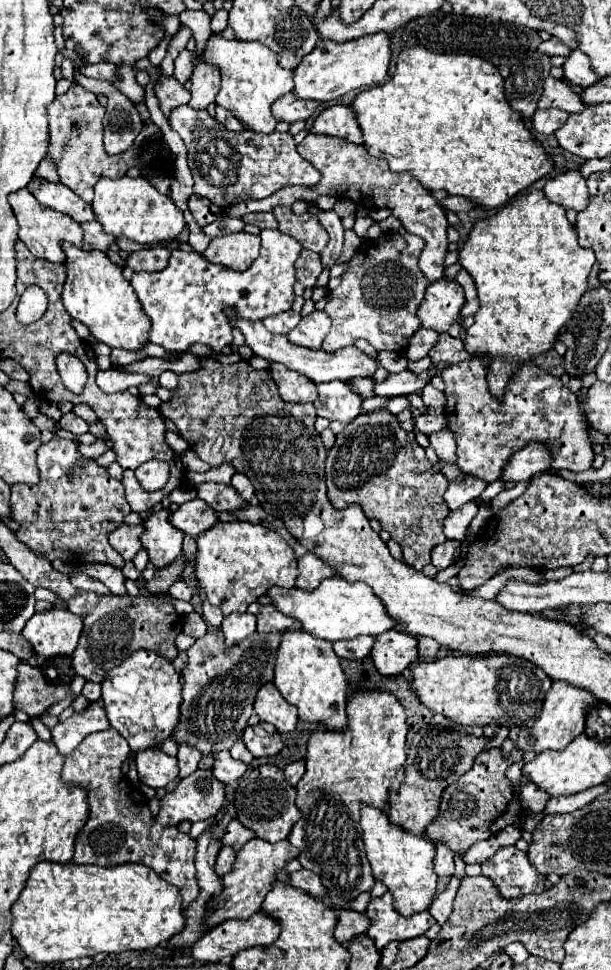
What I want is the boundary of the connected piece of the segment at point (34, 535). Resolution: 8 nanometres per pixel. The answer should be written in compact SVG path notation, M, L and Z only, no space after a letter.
M59 436L51 438L47 444L41 444L37 450L37 466L41 472L41 482L31 486L31 484L17 484L11 488L11 510L13 510L13 520L19 524L19 530L15 536L23 544L27 544L31 550L43 554L47 560L63 560L73 566L81 566L87 562L105 562L115 568L123 568L123 558L119 552L115 552L109 544L109 532L123 524L123 518L131 512L123 484L107 472L107 468L99 466L95 460L83 458L77 450L77 444L71 440L63 440Z

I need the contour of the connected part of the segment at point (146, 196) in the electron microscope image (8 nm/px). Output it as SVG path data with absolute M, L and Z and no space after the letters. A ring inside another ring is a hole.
M101 178L95 184L95 216L101 222L103 230L113 234L117 240L119 238L129 238L139 244L155 244L155 242L165 242L173 240L175 236L181 234L185 228L185 218L183 212L173 204L171 196L165 196L155 190L145 178Z

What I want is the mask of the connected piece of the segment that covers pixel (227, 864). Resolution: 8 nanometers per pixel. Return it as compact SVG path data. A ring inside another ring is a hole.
M223 846L219 856L217 856L217 862L215 862L215 874L217 876L225 876L231 870L233 862L235 862L235 850Z

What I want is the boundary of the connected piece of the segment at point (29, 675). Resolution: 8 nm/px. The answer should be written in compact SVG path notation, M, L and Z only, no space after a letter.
M19 664L19 680L15 684L15 710L27 712L31 718L41 716L49 706L65 698L69 686L51 686L33 666Z

